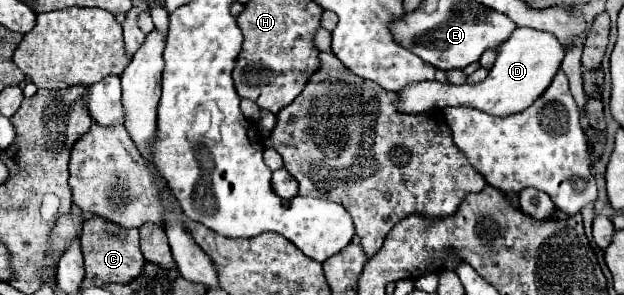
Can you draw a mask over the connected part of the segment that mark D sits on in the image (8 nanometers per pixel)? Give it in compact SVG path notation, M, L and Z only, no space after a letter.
M515 28L507 42L499 48L497 60L489 70L489 76L481 84L443 84L437 80L431 82L411 82L405 90L397 92L397 110L403 114L423 114L433 108L447 108L447 106L471 106L483 110L493 116L507 116L525 110L537 94L541 94L553 76L557 74L565 48L563 44L549 32L539 32L533 28Z

